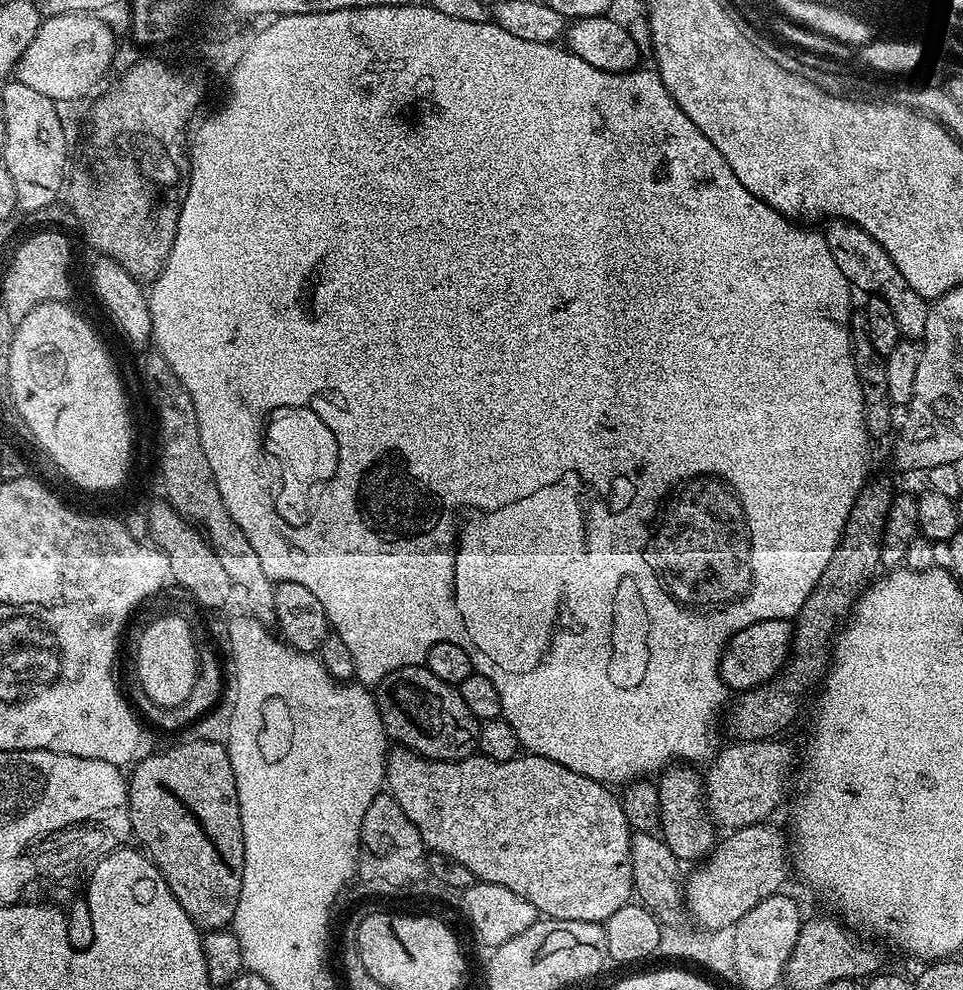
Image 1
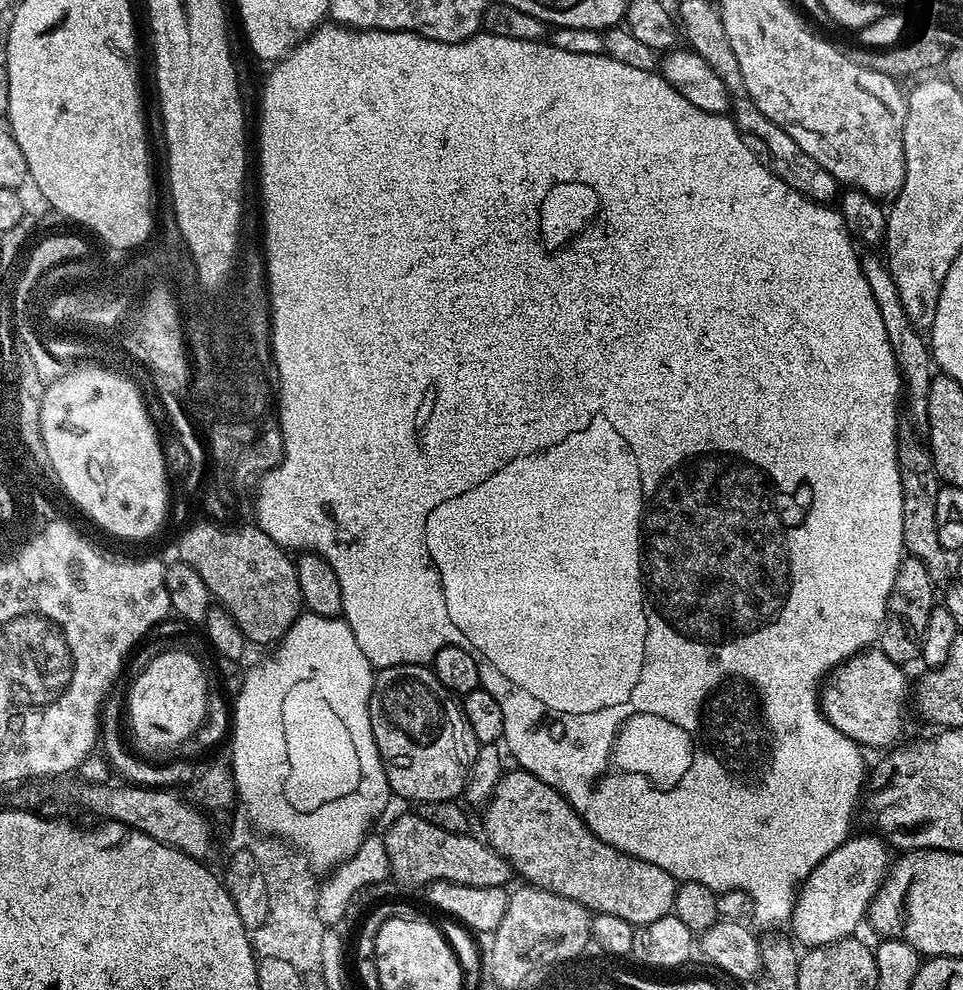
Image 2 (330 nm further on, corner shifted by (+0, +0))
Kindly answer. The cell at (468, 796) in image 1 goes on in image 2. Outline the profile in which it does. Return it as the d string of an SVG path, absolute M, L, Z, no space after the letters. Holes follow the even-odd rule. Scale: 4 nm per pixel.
M505 771L496 787L495 796L483 809L483 835L487 843L498 850L498 854L508 859L517 877L525 876L529 885L570 898L593 913L618 914L618 918L626 918L626 922L634 926L649 924L672 912L678 882L669 872L602 842L602 838L598 838L586 826L586 822L582 822L580 815L572 809L570 802L566 802L562 793L534 774L515 771Z

